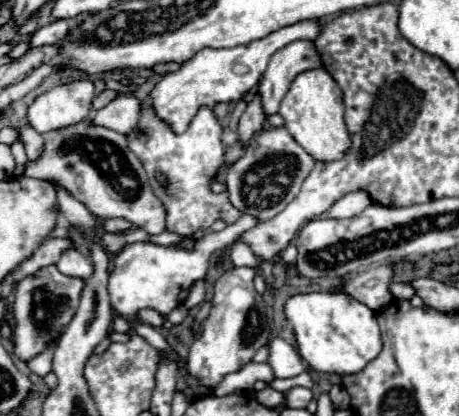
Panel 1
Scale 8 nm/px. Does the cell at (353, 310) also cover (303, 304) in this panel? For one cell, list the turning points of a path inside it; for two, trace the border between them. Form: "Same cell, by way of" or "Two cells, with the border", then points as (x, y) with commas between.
Same cell, by way of (304, 303)

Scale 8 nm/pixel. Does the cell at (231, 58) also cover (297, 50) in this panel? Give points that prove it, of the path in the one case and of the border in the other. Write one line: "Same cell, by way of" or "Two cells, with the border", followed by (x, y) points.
Two cells, with the border (256, 91), (263, 74), (266, 72), (268, 63), (276, 51), (283, 49), (292, 41), (310, 40), (314, 42)

